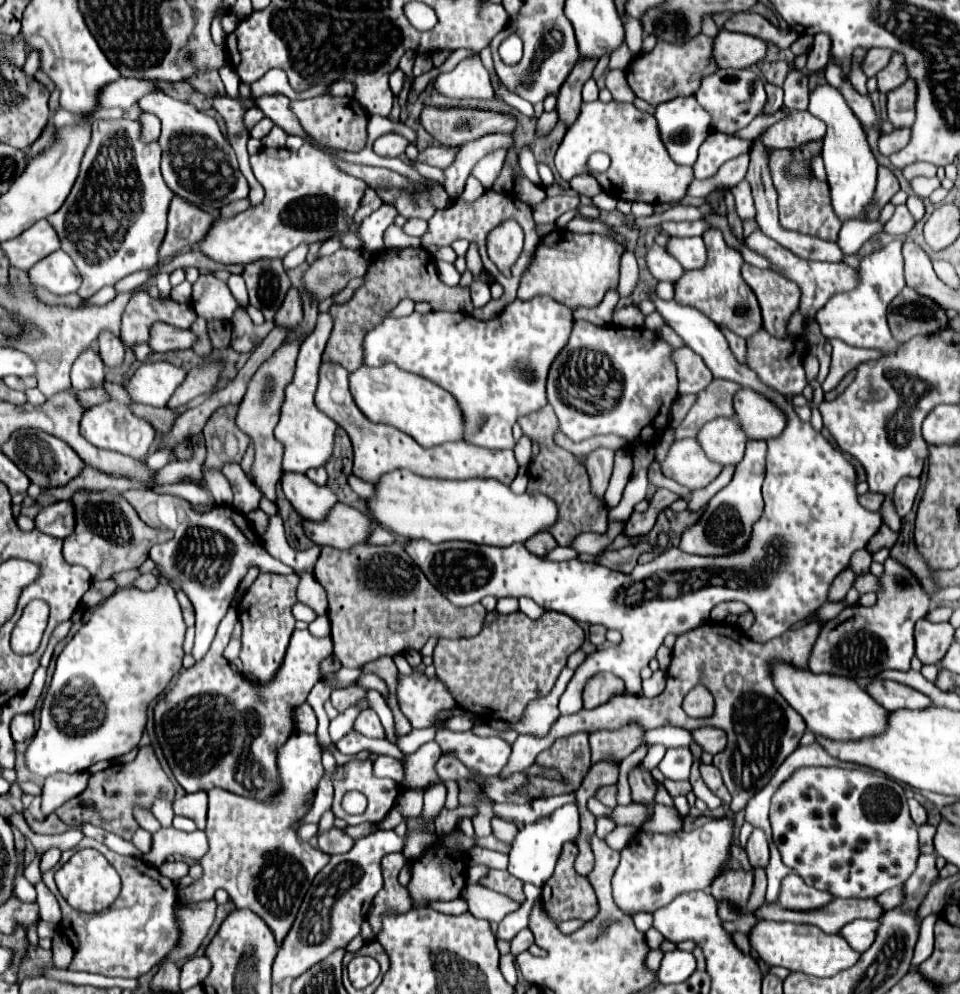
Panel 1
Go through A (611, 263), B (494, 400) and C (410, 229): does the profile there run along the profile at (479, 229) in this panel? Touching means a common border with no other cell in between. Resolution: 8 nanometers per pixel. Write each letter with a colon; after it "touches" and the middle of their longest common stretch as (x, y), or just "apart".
A: touches (527, 267)
B: touches (493, 317)
C: touches (426, 229)

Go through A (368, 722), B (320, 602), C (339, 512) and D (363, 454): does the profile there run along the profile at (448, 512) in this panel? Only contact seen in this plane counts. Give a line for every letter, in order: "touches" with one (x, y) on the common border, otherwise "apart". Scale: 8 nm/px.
A: apart
B: apart
C: touches (370, 518)
D: touches (442, 478)

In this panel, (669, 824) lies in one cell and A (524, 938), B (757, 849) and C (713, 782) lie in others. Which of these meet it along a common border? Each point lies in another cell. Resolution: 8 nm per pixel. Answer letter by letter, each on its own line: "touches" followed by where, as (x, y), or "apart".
A: apart
B: apart
C: apart

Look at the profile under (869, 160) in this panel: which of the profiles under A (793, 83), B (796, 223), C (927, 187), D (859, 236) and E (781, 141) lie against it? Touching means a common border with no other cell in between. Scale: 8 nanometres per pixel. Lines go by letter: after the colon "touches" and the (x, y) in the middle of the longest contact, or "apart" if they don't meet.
A: touches (807, 100)
B: touches (832, 206)
C: apart
D: touches (855, 218)
E: touches (818, 119)

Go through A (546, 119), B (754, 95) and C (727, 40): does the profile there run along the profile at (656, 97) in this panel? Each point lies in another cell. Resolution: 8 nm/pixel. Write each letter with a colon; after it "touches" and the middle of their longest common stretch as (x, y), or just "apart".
A: apart
B: touches (703, 79)
C: touches (711, 55)

